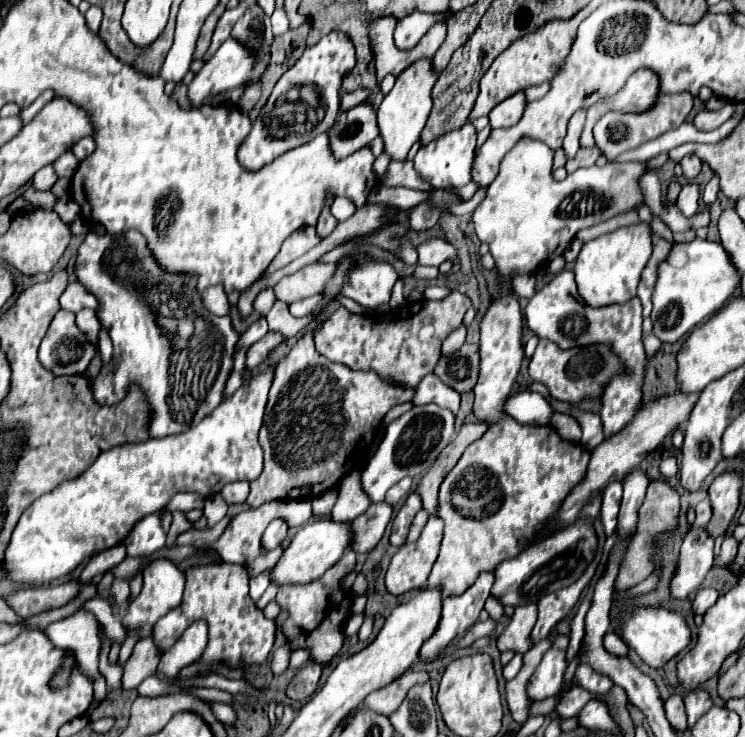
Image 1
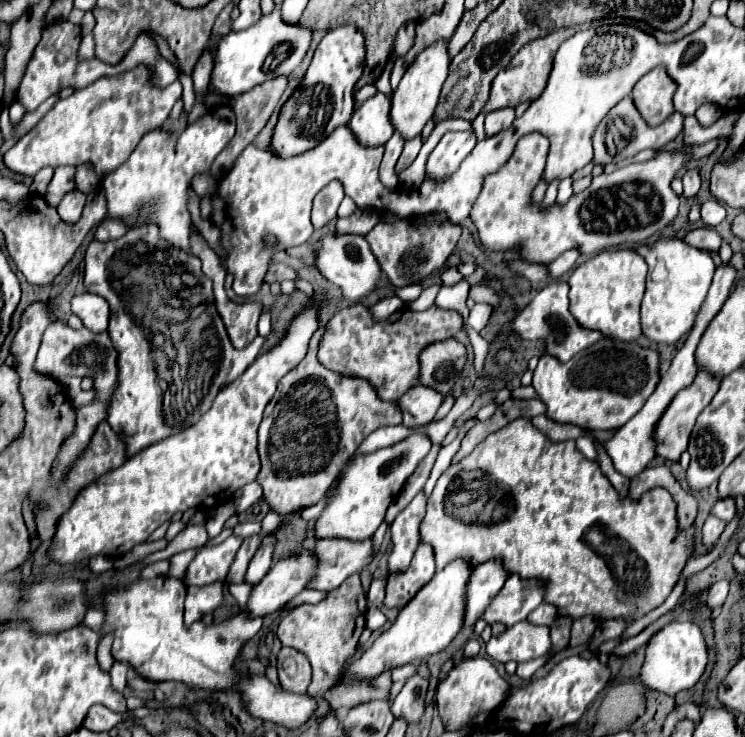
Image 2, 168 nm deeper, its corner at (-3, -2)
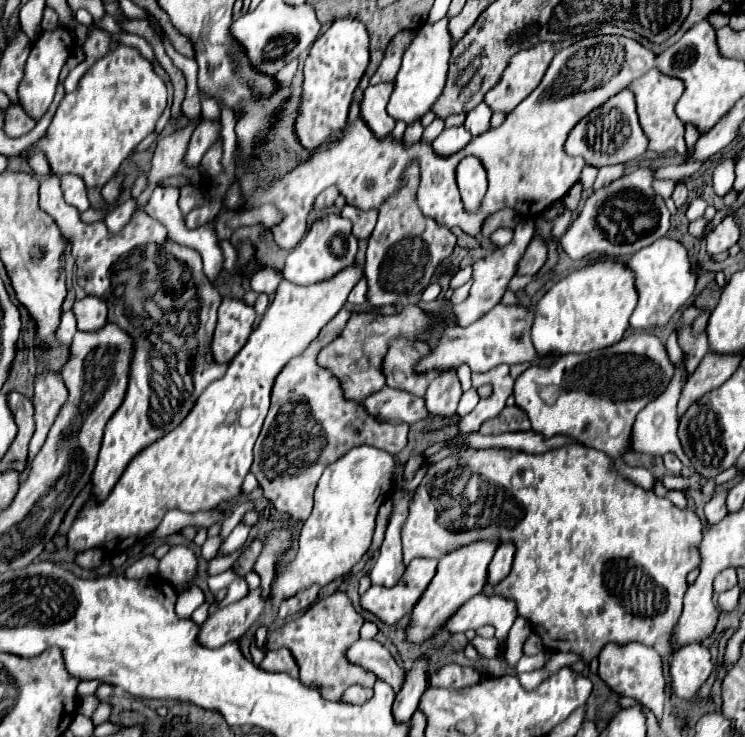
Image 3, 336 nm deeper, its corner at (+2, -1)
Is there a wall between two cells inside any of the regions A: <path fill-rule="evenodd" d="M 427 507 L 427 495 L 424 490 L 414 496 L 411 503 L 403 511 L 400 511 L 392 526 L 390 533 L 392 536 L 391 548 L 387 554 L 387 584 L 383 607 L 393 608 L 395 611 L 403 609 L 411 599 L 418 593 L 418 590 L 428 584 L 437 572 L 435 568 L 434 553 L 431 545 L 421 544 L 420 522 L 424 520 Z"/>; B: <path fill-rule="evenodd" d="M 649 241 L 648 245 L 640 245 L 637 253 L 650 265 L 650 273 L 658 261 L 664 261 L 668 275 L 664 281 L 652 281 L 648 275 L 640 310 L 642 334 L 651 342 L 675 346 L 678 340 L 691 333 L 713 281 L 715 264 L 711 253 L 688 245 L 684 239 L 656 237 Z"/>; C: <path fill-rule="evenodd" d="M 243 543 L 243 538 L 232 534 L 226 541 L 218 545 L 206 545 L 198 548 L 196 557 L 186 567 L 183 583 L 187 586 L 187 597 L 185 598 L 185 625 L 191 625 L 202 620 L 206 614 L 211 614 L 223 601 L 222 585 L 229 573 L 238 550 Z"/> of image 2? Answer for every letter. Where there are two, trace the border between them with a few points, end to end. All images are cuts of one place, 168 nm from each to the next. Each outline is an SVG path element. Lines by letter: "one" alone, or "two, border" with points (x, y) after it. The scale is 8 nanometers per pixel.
A: two, border (420, 543), (415, 548), (408, 567), (400, 574), (392, 573), (388, 576)
B: one
C: two, border (222, 582), (212, 582), (203, 586), (187, 586)

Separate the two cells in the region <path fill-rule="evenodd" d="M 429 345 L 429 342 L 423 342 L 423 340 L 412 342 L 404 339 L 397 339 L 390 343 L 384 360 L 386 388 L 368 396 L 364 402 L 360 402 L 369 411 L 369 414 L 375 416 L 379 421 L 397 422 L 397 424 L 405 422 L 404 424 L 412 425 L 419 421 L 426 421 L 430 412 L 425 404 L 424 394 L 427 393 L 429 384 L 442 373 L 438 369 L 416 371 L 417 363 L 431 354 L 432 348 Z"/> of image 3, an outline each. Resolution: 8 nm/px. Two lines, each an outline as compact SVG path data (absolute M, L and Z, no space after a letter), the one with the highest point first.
M397 339L390 343L384 360L386 387L398 388L415 397L424 397L433 380L441 376L442 371L416 371L416 365L431 354L429 342L423 340L408 341Z
M383 388L360 404L369 414L383 422L405 422L412 425L426 421L430 415L424 397L415 397L398 388Z

